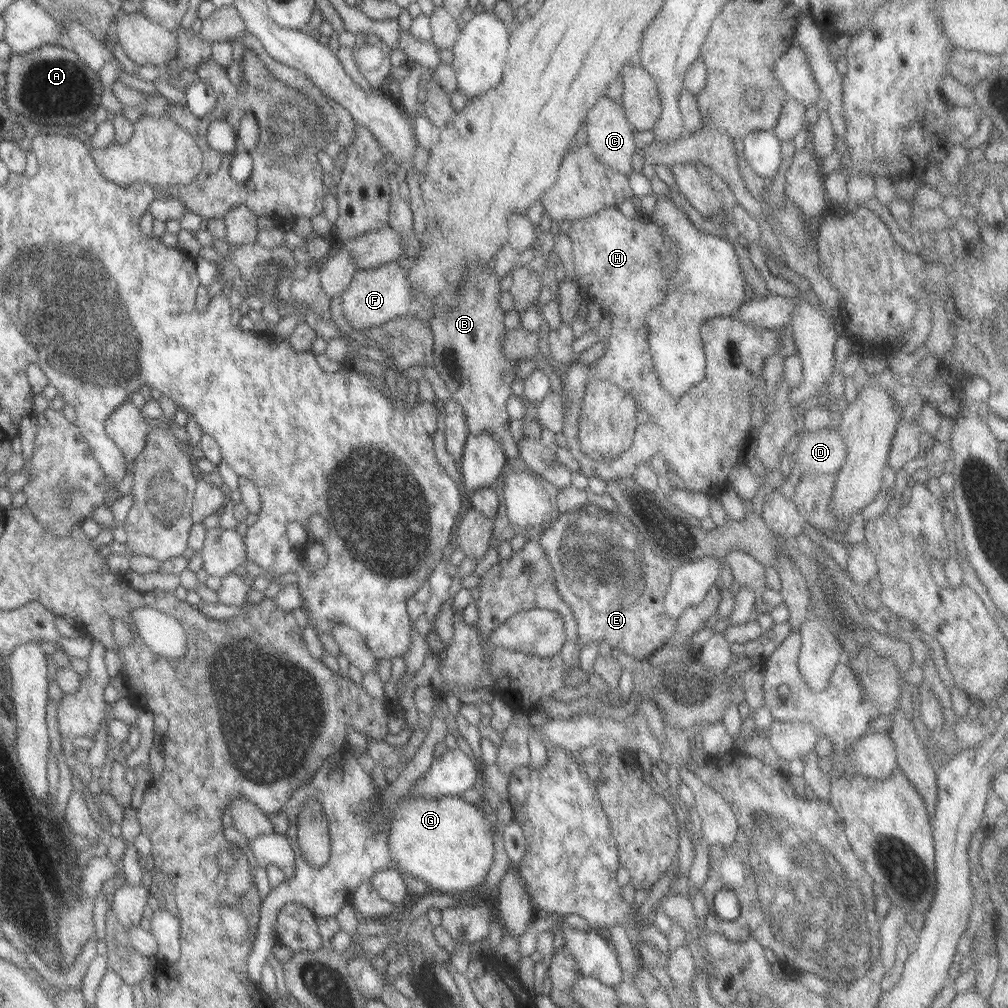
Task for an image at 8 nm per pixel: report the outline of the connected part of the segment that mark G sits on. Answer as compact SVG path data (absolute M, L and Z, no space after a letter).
M461 796L405 799L394 808L388 820L387 850L395 861L396 870L400 875L409 875L427 884L431 892L444 894L444 892L467 890L483 882L491 867L494 851L491 823L492 818L488 810L464 801Z

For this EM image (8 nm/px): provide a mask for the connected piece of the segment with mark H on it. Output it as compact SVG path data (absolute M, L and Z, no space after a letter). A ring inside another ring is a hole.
M605 207L591 216L570 221L565 228L565 233L571 241L570 258L575 273L574 282L579 287L582 297L596 302L601 316L609 319L609 336L607 335L606 343L598 358L592 363L583 360L573 362L565 373L559 373L562 398L566 406L561 434L565 438L565 448L578 464L577 470L587 477L598 480L619 480L631 477L637 467L648 464L655 455L661 455L663 463L675 472L675 482L681 488L705 493L711 486L723 484L729 470L740 464L741 448L751 426L751 404L755 400L753 388L761 377L764 360L782 348L779 330L745 326L740 320L735 320L731 316L706 318L697 328L698 342L704 350L704 377L701 383L693 385L681 397L668 398L667 394L663 393L655 372L651 370L651 357L647 358L644 316L666 293L666 282L674 271L676 261L674 246L664 244L660 228L650 218L641 215L626 218L616 207ZM590 378L612 383L629 394L634 403L637 403L637 407L643 408L643 411L649 415L647 424L636 425L631 445L623 450L623 453L613 456L611 460L593 460L585 456L579 448L577 418L583 390Z

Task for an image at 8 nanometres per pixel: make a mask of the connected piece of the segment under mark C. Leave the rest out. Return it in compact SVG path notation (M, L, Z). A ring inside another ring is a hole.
M605 94L598 98L599 102L593 105L585 118L586 144L596 160L605 168L624 175L629 174L631 169L631 156L636 152L637 132L630 127L624 117L621 105L614 103Z

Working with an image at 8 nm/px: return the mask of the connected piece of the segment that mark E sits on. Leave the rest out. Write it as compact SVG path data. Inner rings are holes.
M587 502L567 513L558 513L553 522L546 523L533 537L552 568L559 596L570 606L576 620L580 648L606 640L611 647L626 654L627 659L638 662L663 646L673 634L675 618L669 618L663 608L672 567L651 550L633 524L618 511L612 513Z

